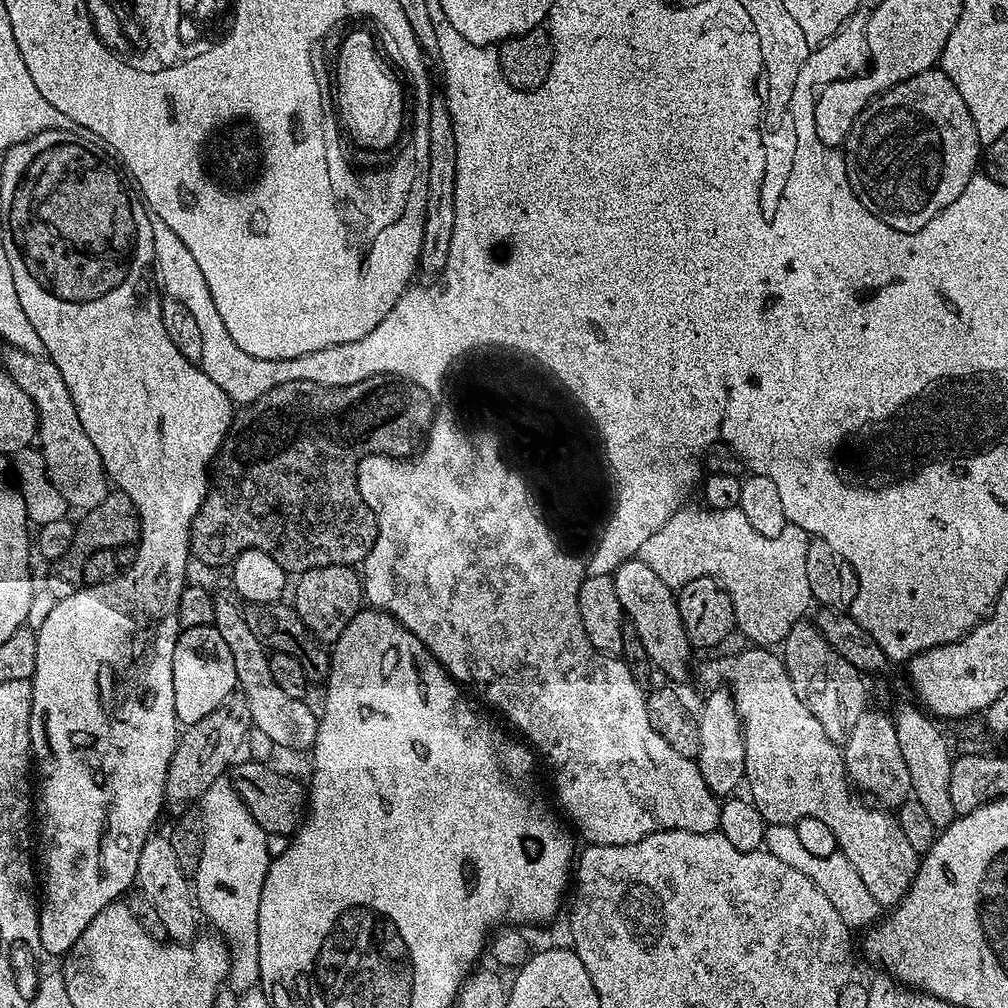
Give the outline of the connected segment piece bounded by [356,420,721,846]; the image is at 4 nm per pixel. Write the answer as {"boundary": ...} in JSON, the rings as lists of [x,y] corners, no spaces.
{"boundary":[[[440,420],[440,424],[431,424],[427,433],[426,439],[423,441],[422,447],[411,458],[388,458],[383,462],[385,464],[372,464],[371,459],[363,460],[360,463],[360,471],[356,473],[356,489],[362,494],[362,498],[366,502],[366,506],[370,506],[372,513],[376,515],[376,525],[378,526],[378,534],[374,546],[368,552],[368,556],[364,559],[362,565],[362,583],[364,585],[364,600],[367,601],[373,609],[381,612],[389,612],[395,620],[397,620],[403,628],[408,628],[413,634],[424,643],[425,649],[430,653],[431,659],[439,662],[446,669],[448,675],[461,686],[469,684],[472,688],[477,688],[484,695],[484,700],[488,704],[493,704],[518,731],[519,735],[537,753],[540,752],[548,759],[550,767],[556,771],[556,777],[553,778],[552,784],[556,787],[555,803],[561,804],[564,807],[563,815],[569,816],[572,819],[571,827],[581,832],[585,836],[585,841],[588,844],[605,844],[606,846],[622,846],[623,844],[633,844],[642,838],[646,838],[655,832],[668,832],[670,829],[686,830],[687,832],[697,832],[698,834],[706,834],[707,832],[717,831],[720,827],[720,806],[721,801],[715,796],[706,786],[706,782],[702,778],[702,774],[698,770],[695,759],[691,756],[683,756],[678,754],[678,750],[674,750],[674,746],[669,746],[666,738],[662,738],[662,734],[658,734],[654,730],[654,726],[650,726],[650,714],[648,713],[648,701],[646,699],[645,689],[640,689],[636,685],[636,680],[632,677],[632,672],[623,664],[623,659],[615,656],[609,656],[606,652],[597,652],[596,647],[590,642],[590,638],[586,638],[586,630],[582,626],[582,614],[578,610],[578,590],[582,586],[586,575],[586,564],[583,559],[579,560],[576,556],[571,556],[570,553],[564,552],[562,545],[556,541],[556,536],[552,533],[553,529],[550,524],[541,524],[540,516],[536,513],[536,508],[526,504],[524,497],[524,488],[520,488],[520,480],[512,480],[512,476],[508,476],[508,472],[504,472],[504,468],[500,468],[500,460],[496,460],[496,456],[492,456],[492,448],[488,448],[488,444],[484,444],[484,448],[472,448],[472,444],[468,444],[468,440],[464,440],[464,436],[460,436],[460,428],[456,428],[456,424],[448,424],[448,420]]]}

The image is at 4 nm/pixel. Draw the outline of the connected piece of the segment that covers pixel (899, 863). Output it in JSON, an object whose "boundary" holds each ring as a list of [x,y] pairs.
{"boundary":[[[747,647],[741,652],[734,653],[733,656],[706,661],[700,676],[708,686],[723,682],[731,691],[732,701],[736,703],[736,713],[740,715],[740,727],[744,734],[746,750],[744,778],[752,805],[762,814],[765,825],[794,826],[802,818],[814,818],[830,826],[838,851],[846,858],[850,858],[850,866],[858,870],[862,882],[866,882],[866,890],[874,894],[877,904],[881,906],[899,904],[908,895],[908,888],[914,882],[916,871],[920,869],[921,857],[913,846],[910,846],[909,839],[902,832],[902,826],[891,811],[880,806],[871,808],[868,804],[856,804],[857,793],[844,770],[841,745],[831,740],[826,730],[822,730],[822,722],[818,722],[818,718],[814,718],[814,714],[810,714],[810,710],[802,706],[801,699],[794,694],[793,683],[790,682],[790,674],[787,673],[783,659],[777,653],[775,656],[772,653],[775,651],[767,647]]]}

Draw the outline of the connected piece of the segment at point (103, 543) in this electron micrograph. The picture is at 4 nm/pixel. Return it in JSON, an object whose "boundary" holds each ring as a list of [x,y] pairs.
{"boundary":[[[109,494],[98,506],[87,509],[81,516],[84,517],[76,524],[74,542],[70,542],[66,554],[47,565],[48,577],[44,584],[53,601],[70,598],[70,594],[78,594],[78,590],[85,587],[86,566],[95,552],[116,549],[123,544],[136,544],[140,539],[140,516],[130,498],[122,494]]]}

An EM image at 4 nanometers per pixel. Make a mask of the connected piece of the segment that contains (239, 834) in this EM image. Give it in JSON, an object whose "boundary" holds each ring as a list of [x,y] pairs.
{"boundary":[[[221,778],[216,780],[215,782],[213,782],[213,784],[211,784],[211,786],[209,786],[208,789],[205,790],[204,795],[200,797],[199,801],[198,801],[198,809],[200,808],[200,816],[202,819],[204,819],[204,836],[202,835],[202,843],[200,845],[200,850],[201,850],[201,858],[200,861],[198,862],[198,866],[197,866],[197,870],[195,872],[194,875],[194,899],[198,905],[198,912],[199,915],[201,917],[204,916],[206,919],[209,920],[210,923],[213,924],[215,929],[215,931],[217,933],[219,933],[219,935],[221,937],[223,937],[223,939],[226,941],[227,946],[228,946],[228,954],[229,954],[229,961],[228,961],[228,978],[226,981],[226,988],[227,991],[232,991],[232,994],[239,994],[242,992],[250,992],[253,991],[253,989],[255,989],[257,987],[257,985],[260,984],[260,967],[258,966],[258,902],[262,902],[262,886],[264,885],[264,883],[266,882],[266,874],[268,873],[268,865],[270,863],[270,855],[268,856],[268,843],[270,843],[270,837],[268,835],[268,833],[264,832],[262,830],[262,826],[258,826],[258,822],[254,822],[254,818],[252,817],[252,815],[250,814],[250,810],[246,810],[246,806],[244,805],[244,803],[242,802],[242,798],[239,796],[239,794],[236,793],[236,788],[235,786],[232,784],[231,779],[228,778]]]}

